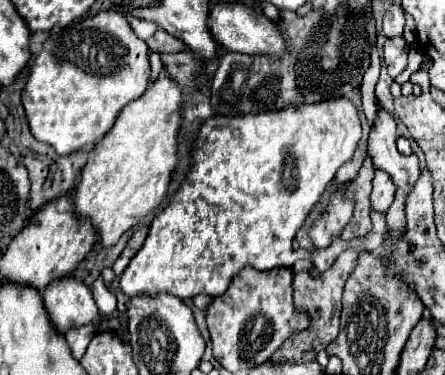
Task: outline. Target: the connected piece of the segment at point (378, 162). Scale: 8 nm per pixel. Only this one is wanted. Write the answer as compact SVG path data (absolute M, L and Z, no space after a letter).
M378 103L376 121L374 121L374 125L372 125L372 129L370 129L370 137L368 137L368 157L372 159L374 169L386 171L386 173L392 177L392 181L396 183L396 187L398 187L398 191L396 191L396 199L394 199L392 207L386 211L386 225L392 229L392 235L394 235L394 237L398 235L398 213L404 209L404 199L406 199L406 195L410 193L412 185L415 185L421 173L421 165L417 155L412 153L412 155L404 157L404 155L398 153L398 149L396 149L398 131L396 131L396 129L398 129L398 125L396 125L394 115L388 113L388 111Z

